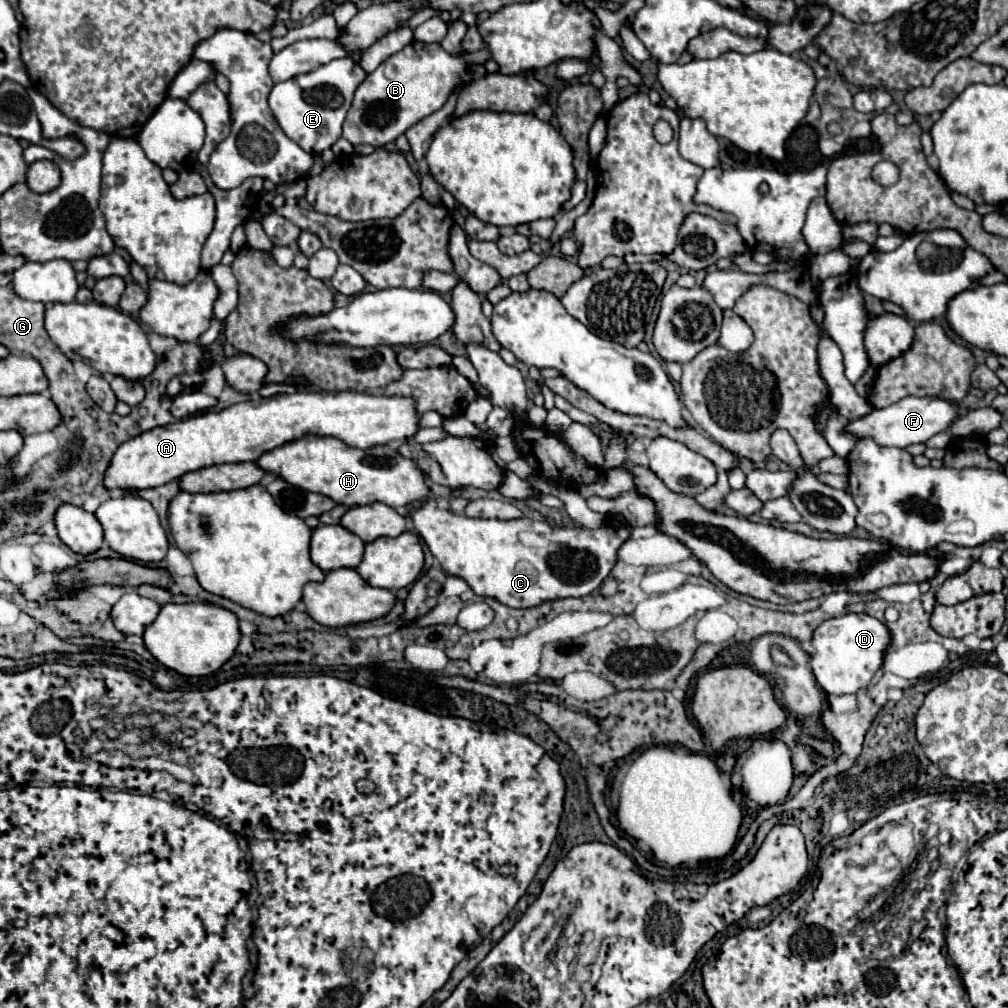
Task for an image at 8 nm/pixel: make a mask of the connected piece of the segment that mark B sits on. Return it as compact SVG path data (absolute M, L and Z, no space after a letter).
M409 43L405 49L381 63L373 73L369 73L357 87L353 105L343 121L343 137L351 145L367 143L373 147L383 147L395 141L411 125L441 109L449 93L459 83L469 83L473 79L473 75L465 71L467 63L485 63L489 57L491 55L487 49L465 55L449 55L439 43Z

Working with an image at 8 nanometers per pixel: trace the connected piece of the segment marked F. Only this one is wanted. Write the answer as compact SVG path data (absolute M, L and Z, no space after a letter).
M905 397L897 401L895 405L883 407L883 409L871 409L867 417L859 417L855 421L849 421L843 427L843 433L853 435L857 441L859 439L873 439L881 447L907 447L913 443L925 443L933 435L947 431L949 425L957 419L957 405L943 401L943 399L933 399L933 397Z

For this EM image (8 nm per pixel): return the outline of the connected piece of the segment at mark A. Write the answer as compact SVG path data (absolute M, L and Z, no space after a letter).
M357 391L343 393L293 393L243 401L203 415L193 415L171 425L145 431L115 451L105 471L107 489L149 489L179 479L187 471L219 463L257 461L263 453L305 435L335 437L359 449L403 441L419 429L419 413L411 397L365 395Z

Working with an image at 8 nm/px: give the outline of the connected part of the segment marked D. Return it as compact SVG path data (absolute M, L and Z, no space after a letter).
M847 613L823 621L815 629L811 643L817 649L811 657L811 665L823 691L833 695L849 695L865 689L881 669L887 647L891 645L891 631L885 623L867 613Z

